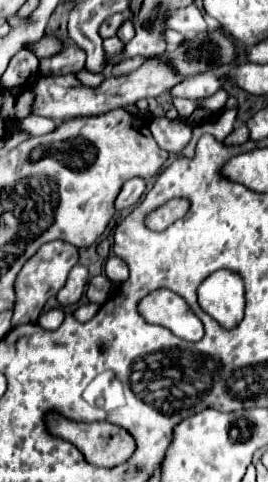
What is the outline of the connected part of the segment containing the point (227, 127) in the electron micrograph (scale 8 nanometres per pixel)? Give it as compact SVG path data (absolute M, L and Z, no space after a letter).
M225 107L220 113L221 114L213 117L213 119L210 119L216 121L207 121L201 123L201 125L193 126L192 139L185 147L185 150L183 150L183 156L188 158L193 158L195 156L196 144L203 134L210 133L215 136L217 140L221 141L233 131L238 109Z

